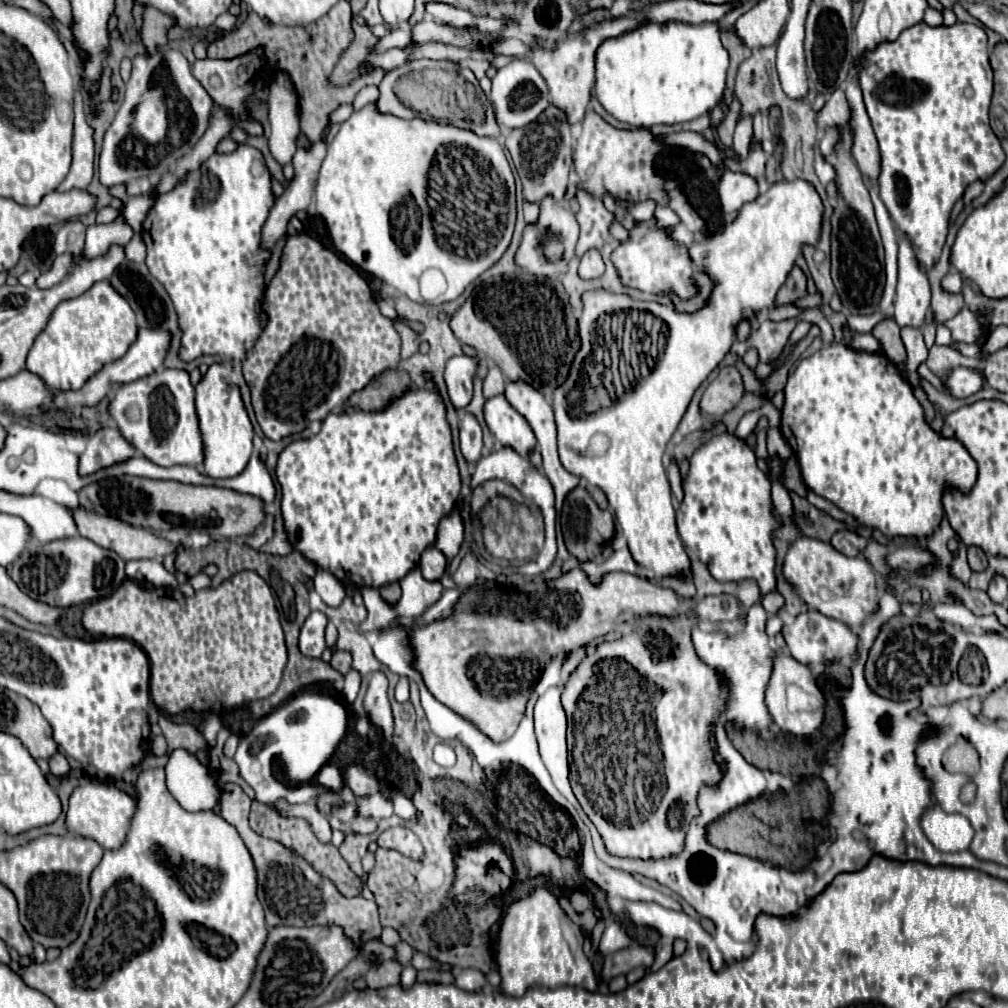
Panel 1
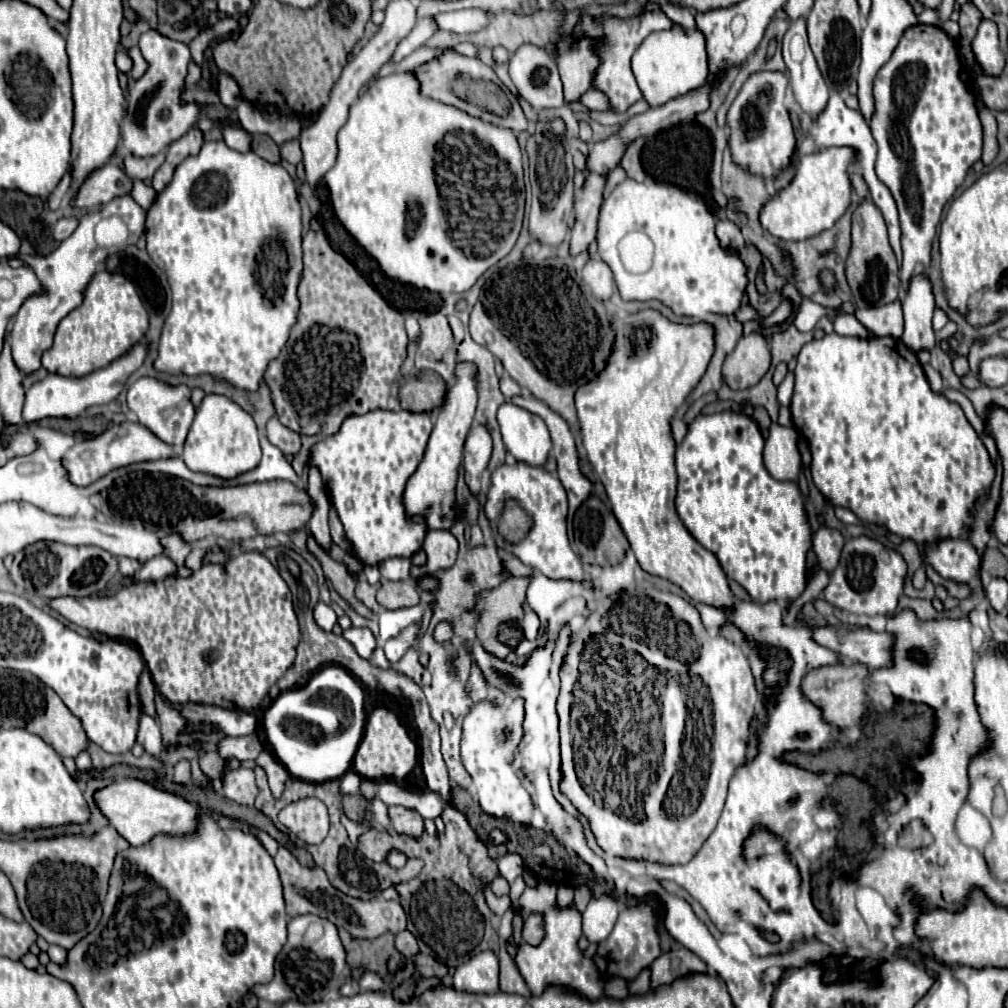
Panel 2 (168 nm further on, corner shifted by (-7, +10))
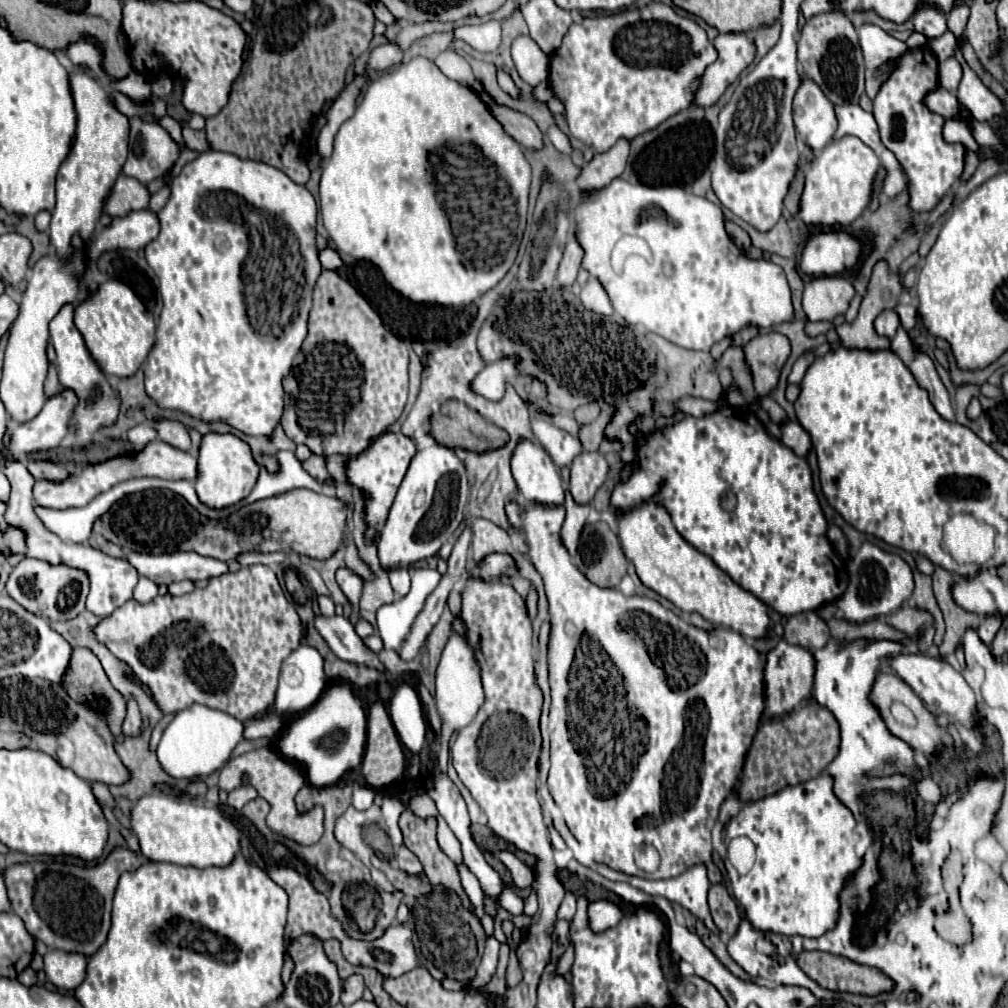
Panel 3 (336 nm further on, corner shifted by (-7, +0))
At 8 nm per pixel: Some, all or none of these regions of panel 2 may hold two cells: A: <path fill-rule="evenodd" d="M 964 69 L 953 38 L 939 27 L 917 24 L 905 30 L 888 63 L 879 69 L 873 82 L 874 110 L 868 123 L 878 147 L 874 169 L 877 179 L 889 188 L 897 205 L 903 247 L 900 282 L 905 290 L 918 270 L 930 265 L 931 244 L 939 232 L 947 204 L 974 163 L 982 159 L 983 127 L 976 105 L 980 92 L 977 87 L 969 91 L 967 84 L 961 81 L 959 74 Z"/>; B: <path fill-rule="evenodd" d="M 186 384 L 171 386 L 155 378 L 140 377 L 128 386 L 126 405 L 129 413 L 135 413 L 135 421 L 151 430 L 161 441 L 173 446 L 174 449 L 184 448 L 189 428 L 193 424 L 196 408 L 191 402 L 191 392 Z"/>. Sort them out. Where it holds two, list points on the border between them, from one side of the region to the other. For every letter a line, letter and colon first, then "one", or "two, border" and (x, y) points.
A: one
B: one

